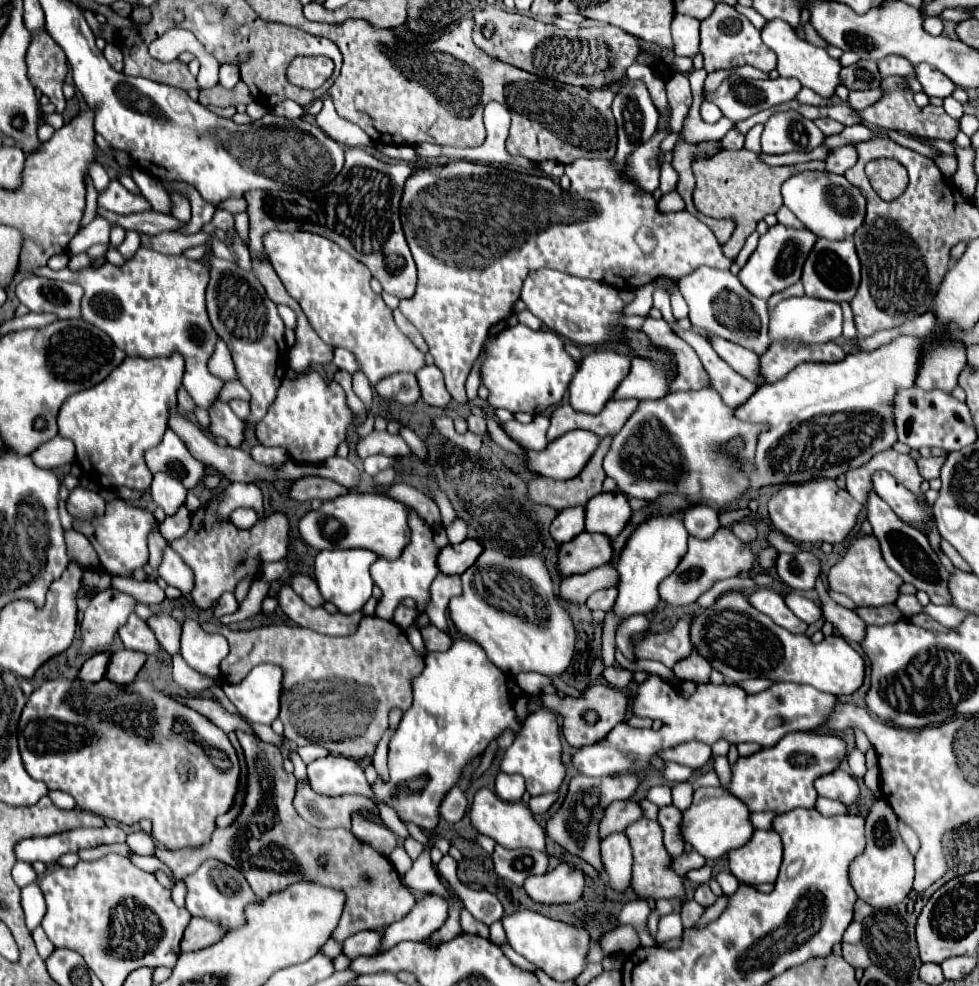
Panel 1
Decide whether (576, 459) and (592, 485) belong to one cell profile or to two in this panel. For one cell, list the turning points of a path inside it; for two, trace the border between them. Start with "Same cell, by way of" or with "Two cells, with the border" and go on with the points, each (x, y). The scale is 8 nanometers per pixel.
Two cells, with the border (534, 473), (557, 480), (573, 479), (586, 467), (592, 455), (600, 446), (602, 438)

